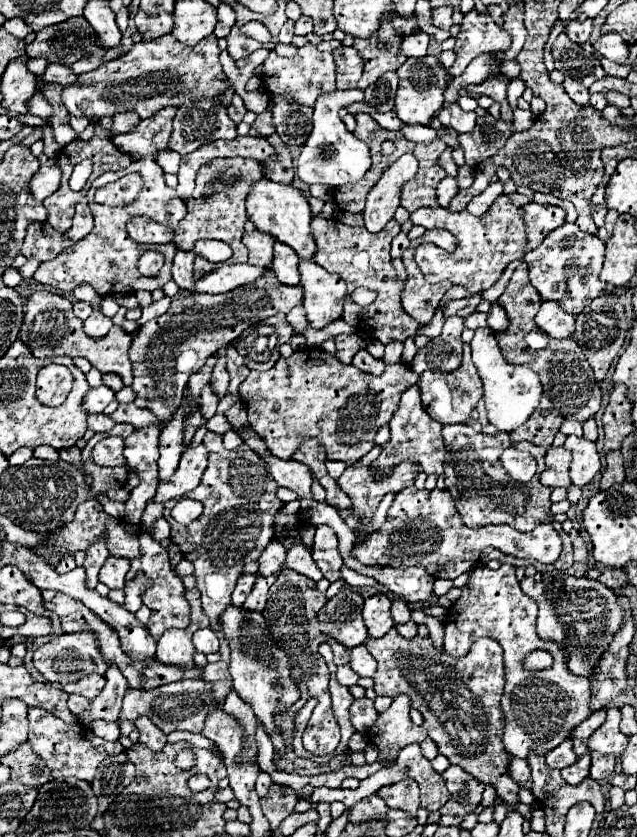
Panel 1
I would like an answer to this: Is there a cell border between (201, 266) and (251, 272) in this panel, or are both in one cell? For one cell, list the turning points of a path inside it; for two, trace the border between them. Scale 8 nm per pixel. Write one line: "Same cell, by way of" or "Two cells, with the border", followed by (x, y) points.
Two cells, with the border (196, 280), (202, 279), (205, 275), (207, 275), (207, 273), (212, 273), (213, 271), (216, 271), (220, 266), (223, 266), (225, 263)

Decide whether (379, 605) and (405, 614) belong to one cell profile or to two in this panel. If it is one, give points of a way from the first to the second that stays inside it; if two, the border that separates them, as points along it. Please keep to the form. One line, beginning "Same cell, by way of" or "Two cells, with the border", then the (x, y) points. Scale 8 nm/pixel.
Two cells, with the border (392, 599), (392, 605), (390, 610), (392, 618), (394, 619), (394, 622), (396, 624)

